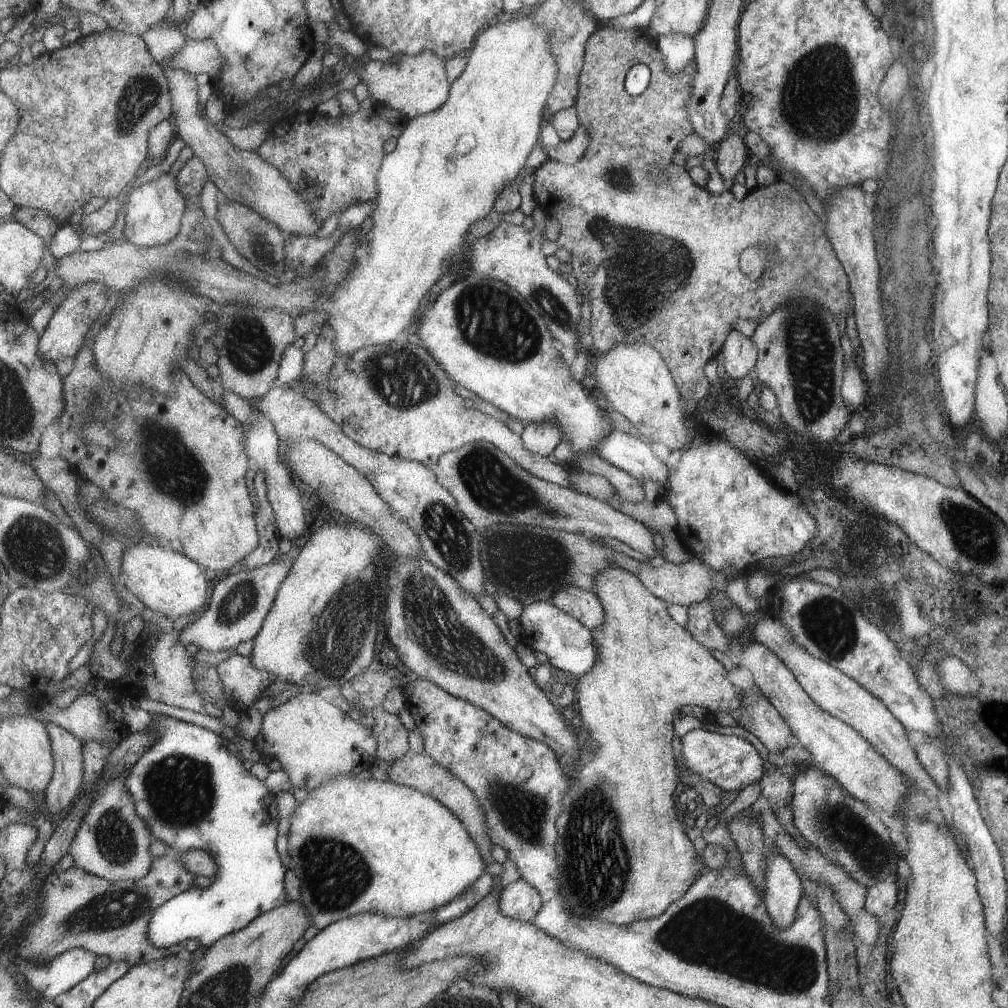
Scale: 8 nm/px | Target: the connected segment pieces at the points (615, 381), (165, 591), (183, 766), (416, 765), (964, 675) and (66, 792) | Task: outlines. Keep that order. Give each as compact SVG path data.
M617 344L615 348L611 348L611 352L603 354L597 362L595 362L595 380L597 380L597 392L599 396L603 396L609 404L609 410L617 410L621 412L639 432L639 438L645 440L647 444L663 444L669 448L669 452L681 450L683 446L687 446L691 442L691 424L689 418L683 412L683 406L679 402L679 388L677 384L673 384L673 374L669 374L671 370L667 368L667 362L663 360L663 356L645 344Z
M133 542L125 548L121 580L125 588L139 600L147 610L155 610L165 618L177 620L181 616L193 616L201 608L205 608L209 598L209 580L207 570L181 552L173 552L167 548L159 548L145 542Z
M153 716L153 726L157 726L161 736L157 744L135 764L129 778L129 790L135 796L137 812L143 820L147 820L153 838L165 840L177 852L209 852L217 862L217 876L207 888L191 888L157 908L151 918L149 940L161 950L173 948L187 940L199 940L201 946L213 948L225 936L245 930L259 916L289 902L283 882L287 870L281 866L281 856L277 848L277 796L249 770L251 762L245 762L241 756L233 754L227 748L229 740L225 740L223 736L207 728L167 716Z
M409 754L403 760L391 764L389 768L389 778L391 782L397 782L401 786L409 786L415 788L427 796L437 798L441 804L445 804L451 812L455 812L455 816L467 826L467 832L471 832L471 838L479 844L479 850L483 852L485 862L491 862L491 848L493 848L493 838L489 832L489 818L487 818L487 810L483 808L481 798L453 772L449 772L449 768L445 768L443 764L439 764L439 760L435 760L429 754Z
M943 656L935 668L939 668L939 676L943 676L943 688L947 688L947 692L959 692L957 696L975 696L977 684L969 684L973 674L957 656Z
M47 722L47 730L53 742L55 776L45 790L45 802L51 816L57 816L81 796L85 784L85 744L71 730L55 722Z

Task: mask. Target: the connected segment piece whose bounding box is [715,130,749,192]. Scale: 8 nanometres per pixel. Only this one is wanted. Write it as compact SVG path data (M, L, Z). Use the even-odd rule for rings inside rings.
M729 132L725 136L725 140L719 142L717 146L717 172L723 178L723 186L725 192L729 192L729 188L733 186L733 176L737 170L743 170L745 164L749 164L749 150L743 146L743 138L737 136L737 132Z

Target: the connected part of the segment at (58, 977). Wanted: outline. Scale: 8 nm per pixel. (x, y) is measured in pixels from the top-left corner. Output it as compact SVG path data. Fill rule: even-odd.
M77 948L77 950L67 950L65 954L57 956L51 960L51 964L45 964L39 968L37 964L25 966L27 978L35 992L39 992L45 1000L55 1002L57 996L69 992L75 988L79 982L89 978L95 970L95 960L99 956L91 950Z

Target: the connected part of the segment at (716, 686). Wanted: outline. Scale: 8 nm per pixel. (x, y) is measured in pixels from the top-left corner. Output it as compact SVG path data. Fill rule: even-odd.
M395 558L395 560L393 560L393 568L391 568L391 572L389 572L387 614L385 614L383 624L387 626L387 638L389 638L391 646L397 650L399 658L403 660L403 664L405 664L409 670L413 670L421 680L435 682L435 684L439 684L441 688L445 688L449 694L453 694L453 696L457 696L457 698L465 698L465 700L469 700L471 704L477 704L479 708L485 708L487 712L491 712L493 716L497 716L499 720L503 720L503 722L509 724L511 728L515 728L517 732L521 732L521 734L525 734L525 736L529 736L529 738L535 738L535 740L539 740L539 742L549 744L549 746L559 754L559 760L563 762L563 766L567 768L567 772L571 772L571 780L573 780L573 782L571 782L571 788L565 792L565 796L563 796L563 800L561 800L561 808L563 808L563 810L561 810L559 820L557 820L557 828L559 828L559 844L557 844L557 846L559 846L559 848L557 848L557 860L559 860L559 892L563 894L565 904L567 904L567 910L569 910L569 914L571 914L573 918L579 918L579 920L583 920L583 922L589 922L589 920L603 920L603 922L607 922L607 924L615 924L617 928L625 928L625 926L629 926L629 924L633 924L633 922L655 918L655 916L659 916L661 912L665 912L673 902L681 900L681 898L687 894L687 890L691 888L691 884L693 884L693 880L697 878L699 870L703 868L703 866L699 864L701 856L695 852L693 844L691 844L691 842L687 840L687 836L681 832L683 828L681 828L681 824L677 822L675 812L673 812L673 790L677 790L677 788L675 788L675 786L677 786L677 784L675 784L677 780L675 780L675 758L673 758L673 750L671 750L671 738L673 738L671 720L673 720L675 716L679 716L679 714L675 714L675 710L681 708L681 706L695 706L695 708L699 706L699 708L707 708L709 716L713 716L713 714L717 714L717 712L727 712L727 714L729 714L729 712L739 710L739 706L741 706L741 696L739 696L739 692L727 682L727 678L725 678L725 674L727 674L725 668L723 668L713 656L707 654L707 650L703 648L703 644L699 644L687 630L683 630L681 626L677 626L677 624L667 616L667 612L665 612L667 602L661 600L661 598L657 598L655 594L651 594L651 592L647 590L647 586L645 586L637 576L633 576L633 574L629 574L629 572L623 572L621 568L607 568L607 572L603 572L603 574L595 580L595 590L591 590L591 592L599 596L599 600L601 600L601 604L603 604L603 608L605 608L605 614L607 614L607 622L603 624L603 628L599 628L599 630L593 632L593 638L595 638L595 646L597 646L597 654L599 654L599 656L597 656L597 664L591 668L591 672L585 674L583 678L579 678L579 684L577 684L577 700L575 700L575 712L577 712L577 716L581 718L583 726L587 728L589 736L599 744L599 748L597 748L597 752L591 754L591 758L589 758L585 764L581 764L579 768L577 768L577 764L581 762L581 756L583 756L585 752L577 752L577 742L575 742L575 736L571 734L569 722L565 722L563 716L561 716L563 710L559 710L559 708L551 702L551 698L547 696L547 692L543 692L543 688L535 682L535 678L531 676L529 668L525 668L525 664L519 660L515 648L509 646L507 638L503 636L503 632L501 632L499 626L495 624L493 616L487 614L487 610L481 606L481 602L479 602L477 598L465 594L465 590L461 588L461 584L459 584L449 572L437 568L437 566L435 566L433 562L429 562L429 560L403 560L403 558ZM621 840L625 840L625 844L623 844L623 854L625 854L627 862L623 862L623 856L621 856Z

